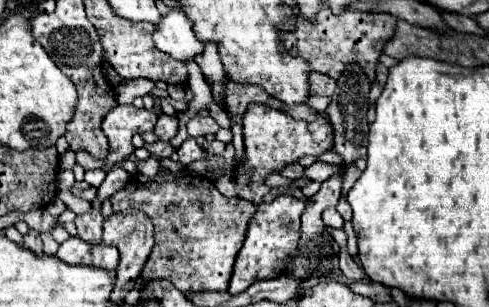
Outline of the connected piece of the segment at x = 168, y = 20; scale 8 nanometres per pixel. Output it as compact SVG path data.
M171 10L161 18L153 32L153 42L161 52L167 52L175 60L187 60L201 54L203 44L193 32L193 24L182 10Z

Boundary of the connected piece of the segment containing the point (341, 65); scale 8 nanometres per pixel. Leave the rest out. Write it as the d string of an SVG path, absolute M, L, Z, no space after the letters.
M321 6L313 20L301 18L299 12L295 18L297 22L293 32L279 32L283 46L291 56L303 58L315 72L327 74L331 78L339 78L339 74L351 62L357 62L371 80L375 78L375 66L379 62L379 54L383 52L383 44L393 36L397 22L395 16L383 12L375 14L375 12L359 12L347 8L341 14L333 14L331 8L327 6Z

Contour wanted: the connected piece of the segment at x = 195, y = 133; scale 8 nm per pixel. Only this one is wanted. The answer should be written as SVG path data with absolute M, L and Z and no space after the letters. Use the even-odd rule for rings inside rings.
M195 116L195 118L189 120L189 124L187 124L187 132L189 132L189 136L193 136L193 138L207 136L207 134L215 134L217 130L219 130L219 124L217 124L211 116L207 116L207 118Z

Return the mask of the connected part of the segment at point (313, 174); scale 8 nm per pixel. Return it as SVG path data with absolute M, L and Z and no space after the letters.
M315 162L311 166L305 168L305 176L317 180L317 182L323 182L327 180L331 174L337 172L337 166L331 166L331 164L323 164L323 162Z

